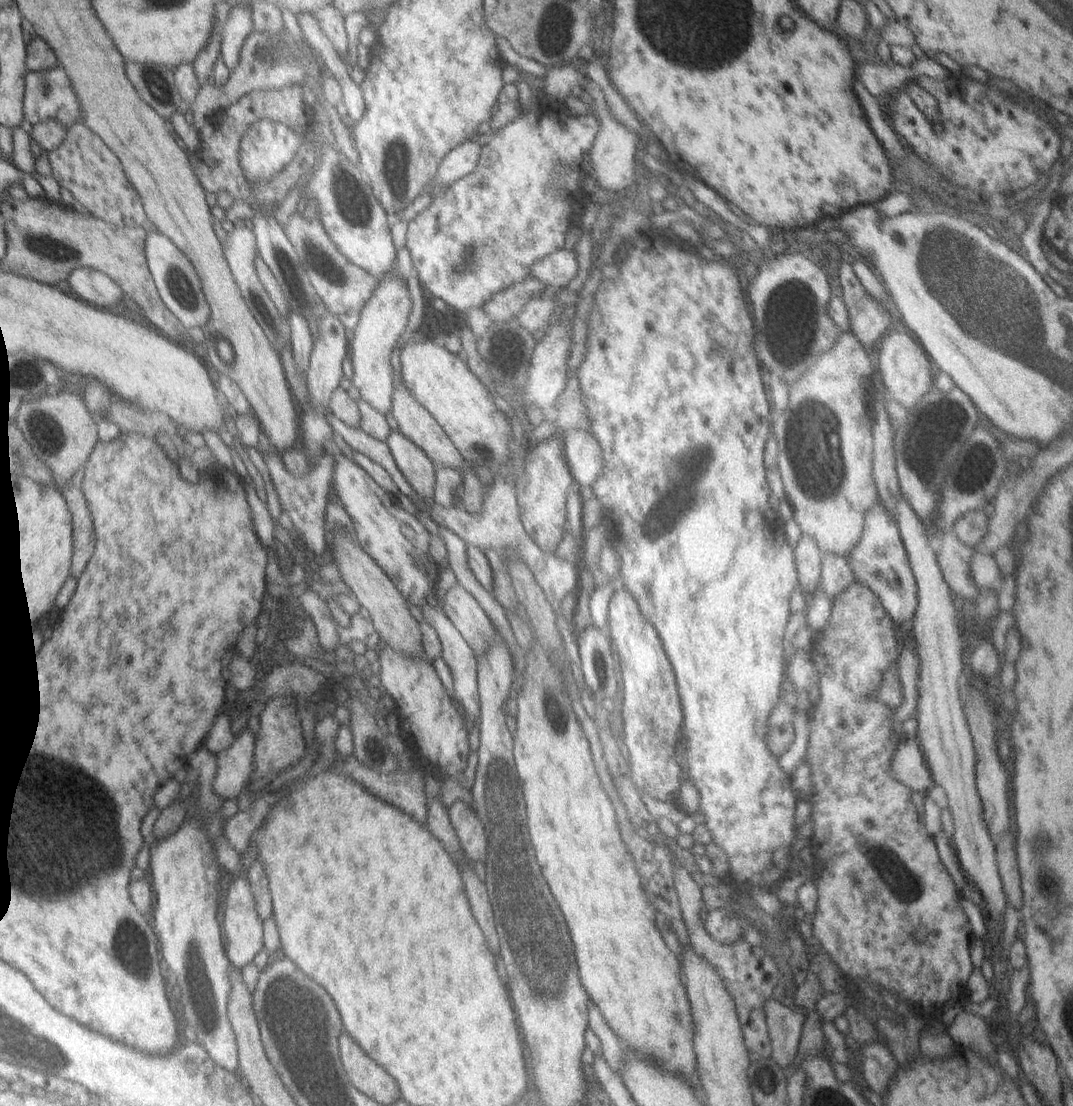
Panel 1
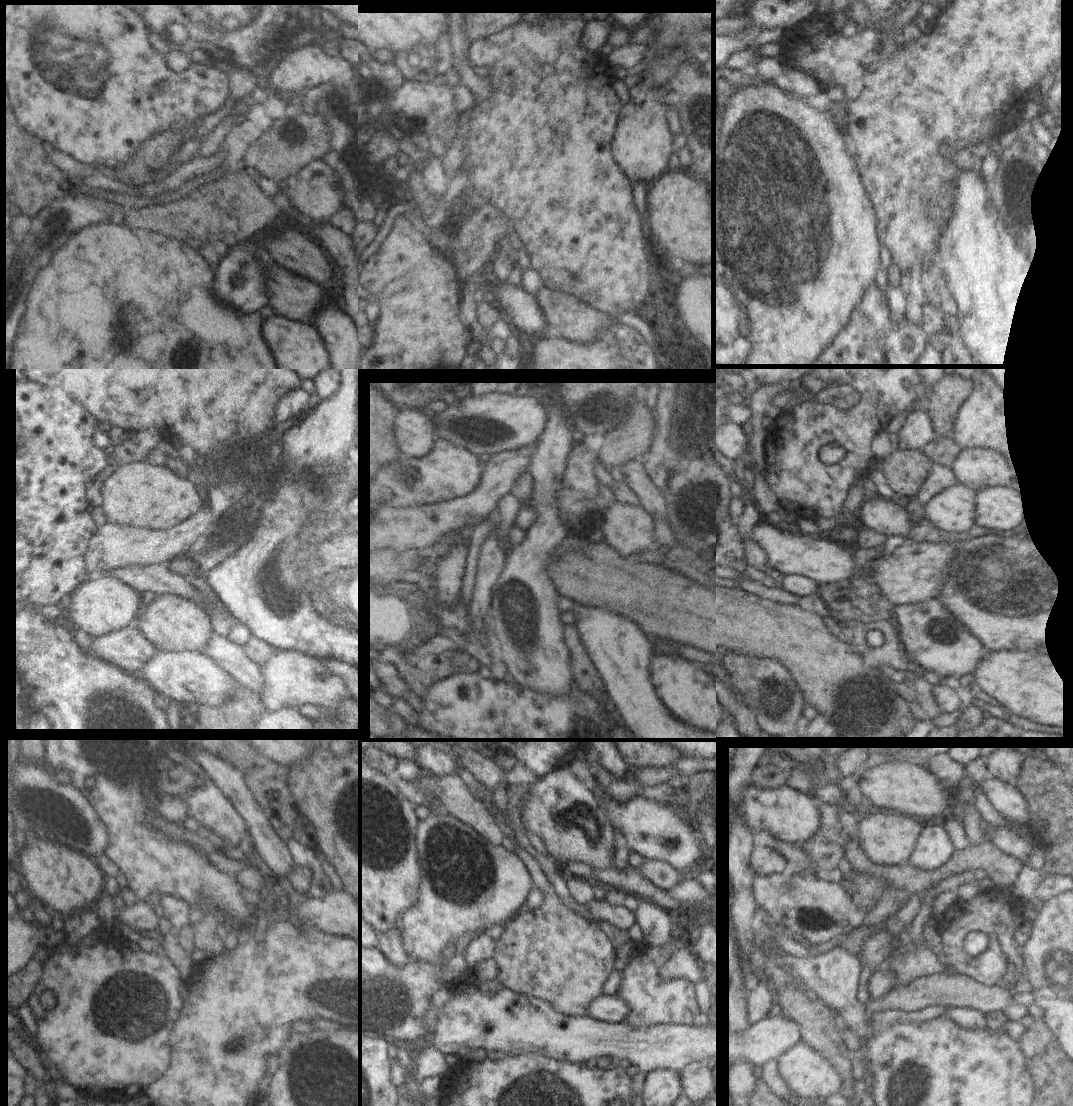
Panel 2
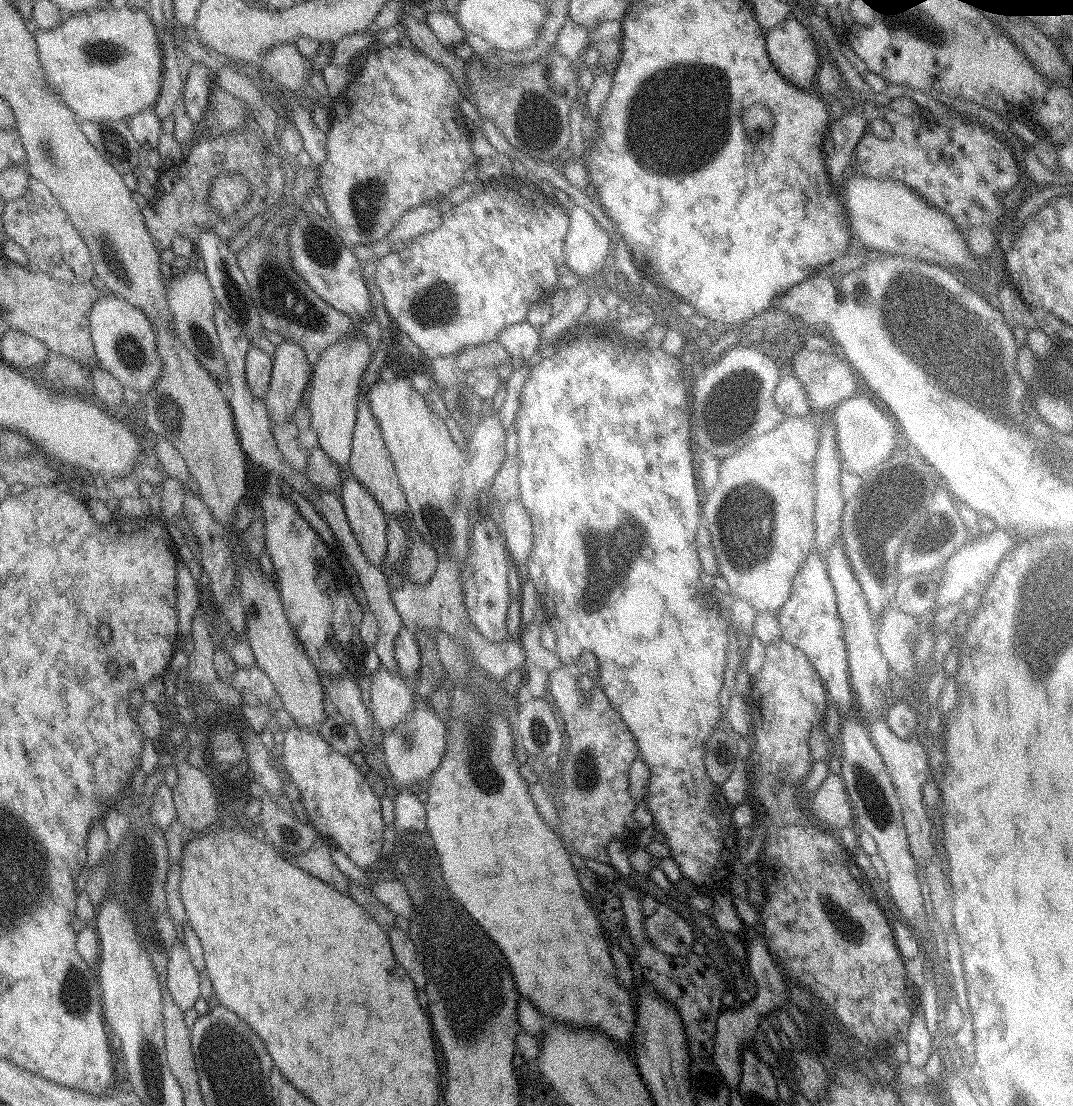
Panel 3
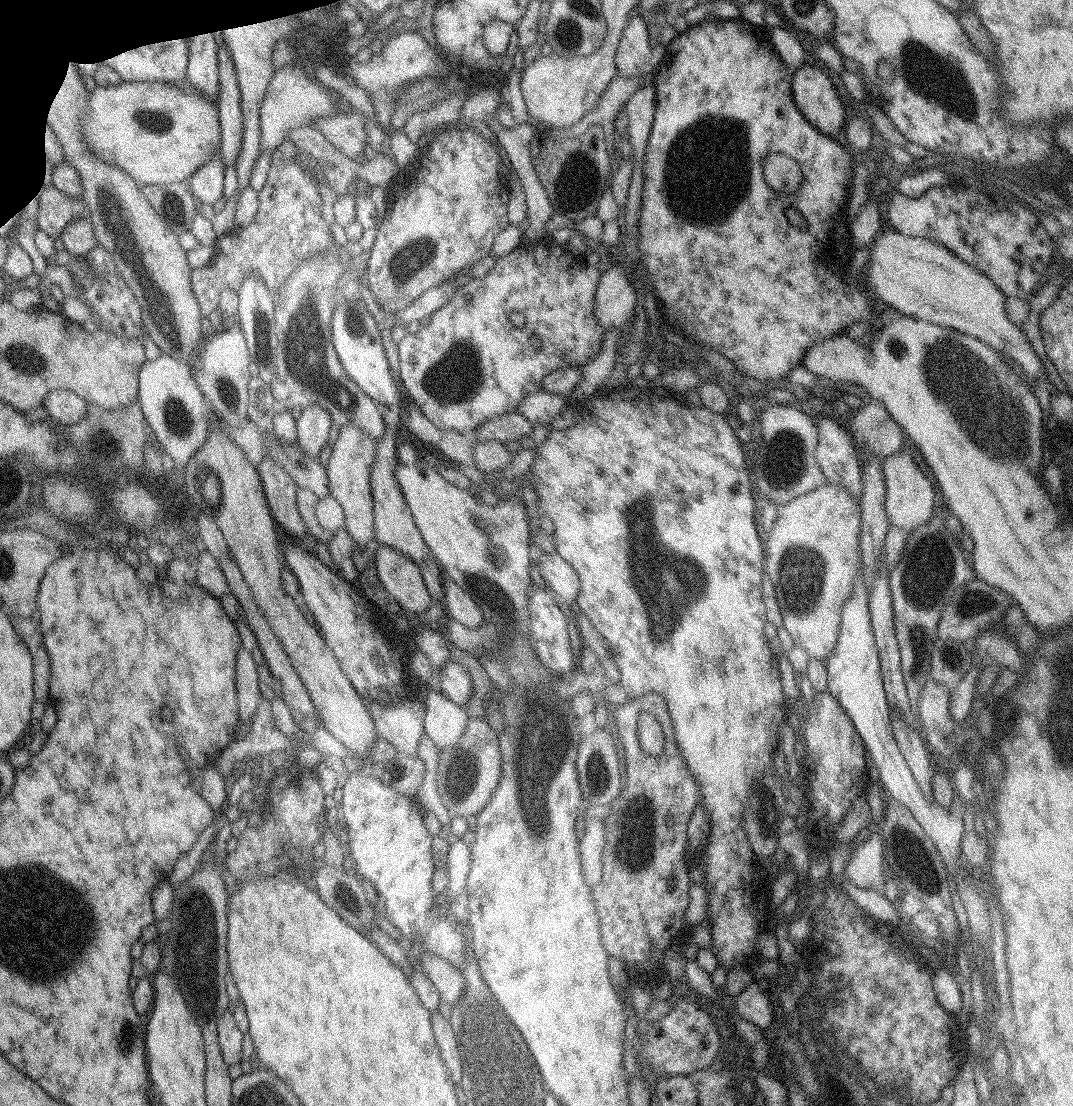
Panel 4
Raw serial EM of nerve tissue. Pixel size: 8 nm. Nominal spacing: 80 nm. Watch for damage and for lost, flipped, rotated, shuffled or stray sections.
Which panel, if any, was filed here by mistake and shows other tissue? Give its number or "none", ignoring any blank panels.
2

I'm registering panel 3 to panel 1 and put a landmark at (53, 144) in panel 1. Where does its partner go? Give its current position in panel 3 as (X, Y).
(6, 199)

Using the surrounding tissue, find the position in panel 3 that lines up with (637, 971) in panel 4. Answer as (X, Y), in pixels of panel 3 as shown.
(611, 875)

